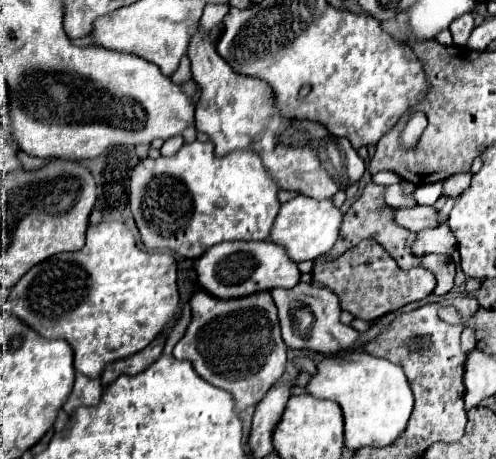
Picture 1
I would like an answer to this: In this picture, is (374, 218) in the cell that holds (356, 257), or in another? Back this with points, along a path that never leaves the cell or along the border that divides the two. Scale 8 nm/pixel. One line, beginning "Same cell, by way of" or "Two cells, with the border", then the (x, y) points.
Two cells, with the border (319, 261), (336, 260), (341, 254), (356, 246), (360, 241), (373, 239), (390, 253), (400, 269), (410, 270), (419, 266)

